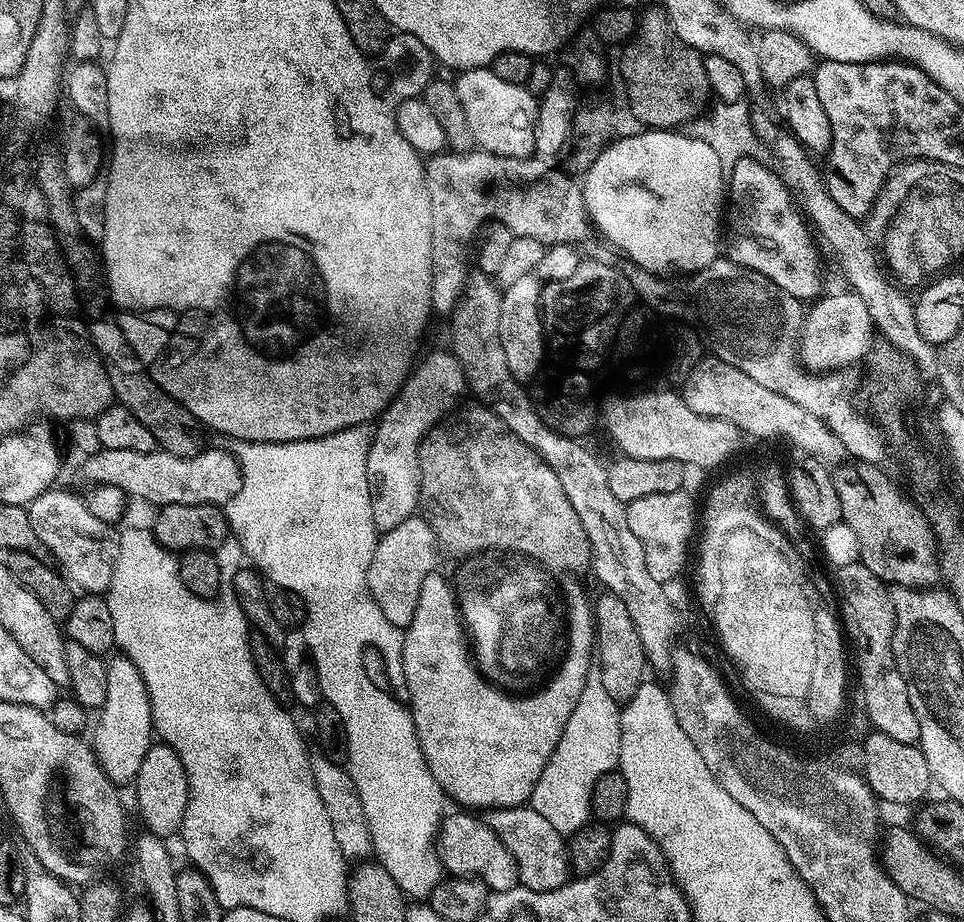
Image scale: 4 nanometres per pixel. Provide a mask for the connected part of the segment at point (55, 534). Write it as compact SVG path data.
M56 491L43 492L37 500L27 505L30 526L34 526L34 534L42 538L42 546L48 548L59 571L81 593L107 593L120 549L119 531L113 525L94 518L81 497L79 500L70 492Z

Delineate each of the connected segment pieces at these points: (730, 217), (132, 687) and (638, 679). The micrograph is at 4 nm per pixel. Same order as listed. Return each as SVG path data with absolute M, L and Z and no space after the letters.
M748 154L742 157L733 166L726 184L730 201L726 208L727 259L770 278L774 286L782 286L786 294L801 302L815 301L822 290L813 233L794 203L793 193L791 196L787 186L766 165L752 158Z
M123 654L113 655L107 661L108 669L106 670L106 702L98 710L100 721L91 729L90 743L92 751L95 752L97 760L105 766L116 764L119 760L132 760L131 771L136 773L140 771L142 760L146 757L147 751L150 750L154 743L154 729L152 727L152 707L148 701L148 691L146 682L142 682L142 674L138 674L138 666L130 662L127 656Z
M611 594L603 595L594 602L594 654L598 659L602 686L606 686L610 698L614 698L617 702L627 702L638 694L640 685L645 683L644 667L649 667L650 661L644 655L642 638L638 638L638 630L634 630L634 618L630 618L626 602Z

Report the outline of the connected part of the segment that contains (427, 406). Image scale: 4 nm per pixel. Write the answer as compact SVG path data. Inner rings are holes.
M451 351L432 352L415 365L400 393L379 417L368 455L374 526L383 534L417 515L420 507L420 439L445 415L444 407L465 391L464 371ZM421 363L421 364L420 364ZM444 412L444 413L443 413ZM380 424L380 425L379 425Z

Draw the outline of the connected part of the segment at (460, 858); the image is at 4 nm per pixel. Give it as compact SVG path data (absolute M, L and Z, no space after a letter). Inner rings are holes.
M456 810L453 814L445 815L438 837L438 851L442 863L453 877L475 876L483 880L493 893L499 894L517 887L518 871L516 859L502 842L494 829L490 827L487 819L478 817L468 810Z

